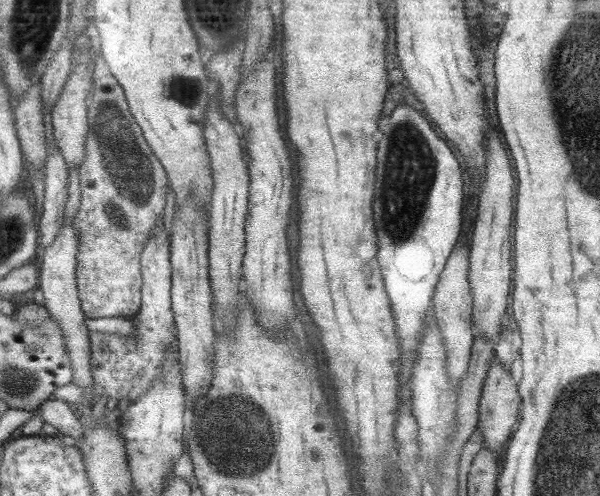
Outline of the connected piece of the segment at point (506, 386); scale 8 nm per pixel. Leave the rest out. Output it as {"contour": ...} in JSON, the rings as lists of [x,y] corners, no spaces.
{"contour":[[[501,362],[499,364],[491,364],[488,374],[484,380],[480,403],[478,426],[483,434],[483,444],[487,446],[493,454],[501,454],[505,450],[505,444],[509,442],[509,434],[511,434],[511,426],[517,420],[517,388],[515,382],[511,380],[511,374],[507,374],[507,370]]]}

